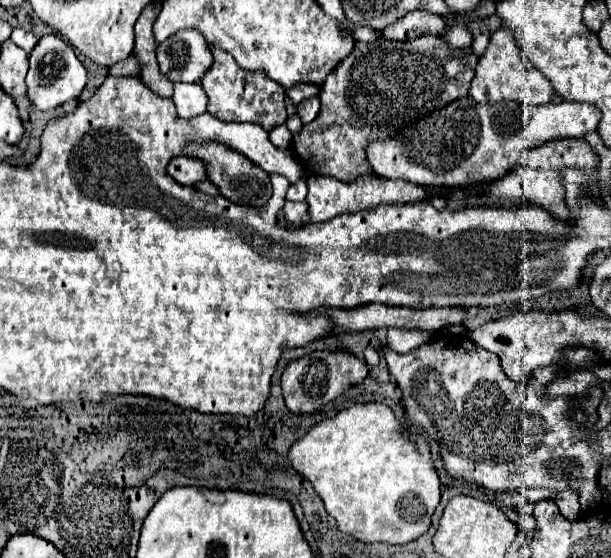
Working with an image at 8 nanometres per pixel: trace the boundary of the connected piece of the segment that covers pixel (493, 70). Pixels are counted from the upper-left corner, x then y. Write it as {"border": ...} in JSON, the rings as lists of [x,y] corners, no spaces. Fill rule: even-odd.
{"border":[[[500,28],[492,34],[490,44],[486,48],[486,52],[482,54],[482,58],[478,60],[476,66],[476,76],[470,84],[470,96],[474,102],[480,104],[494,104],[494,102],[506,102],[506,100],[530,100],[530,92],[534,90],[532,82],[534,80],[544,80],[544,76],[528,62],[528,58],[524,58],[524,52],[520,50],[520,46],[516,46],[516,38],[512,38],[512,30]]]}

